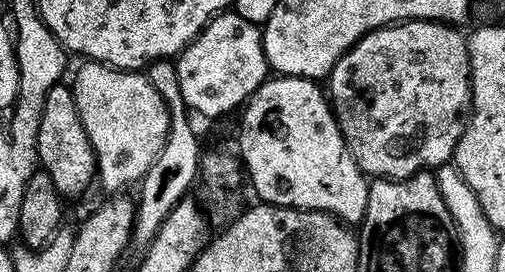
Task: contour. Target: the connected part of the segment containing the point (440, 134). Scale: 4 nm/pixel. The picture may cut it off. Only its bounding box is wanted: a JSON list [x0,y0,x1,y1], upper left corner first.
[326,19,472,179]

